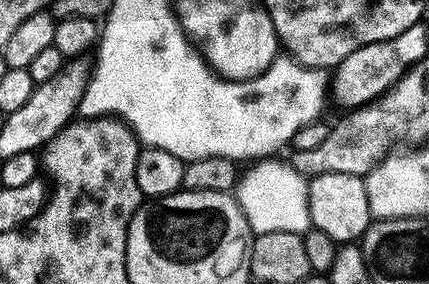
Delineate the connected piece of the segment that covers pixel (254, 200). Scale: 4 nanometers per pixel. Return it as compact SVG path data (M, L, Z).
M266 159L243 172L237 184L236 200L248 219L253 234L270 232L298 232L311 228L309 217L309 187L307 176L298 173L284 160Z

